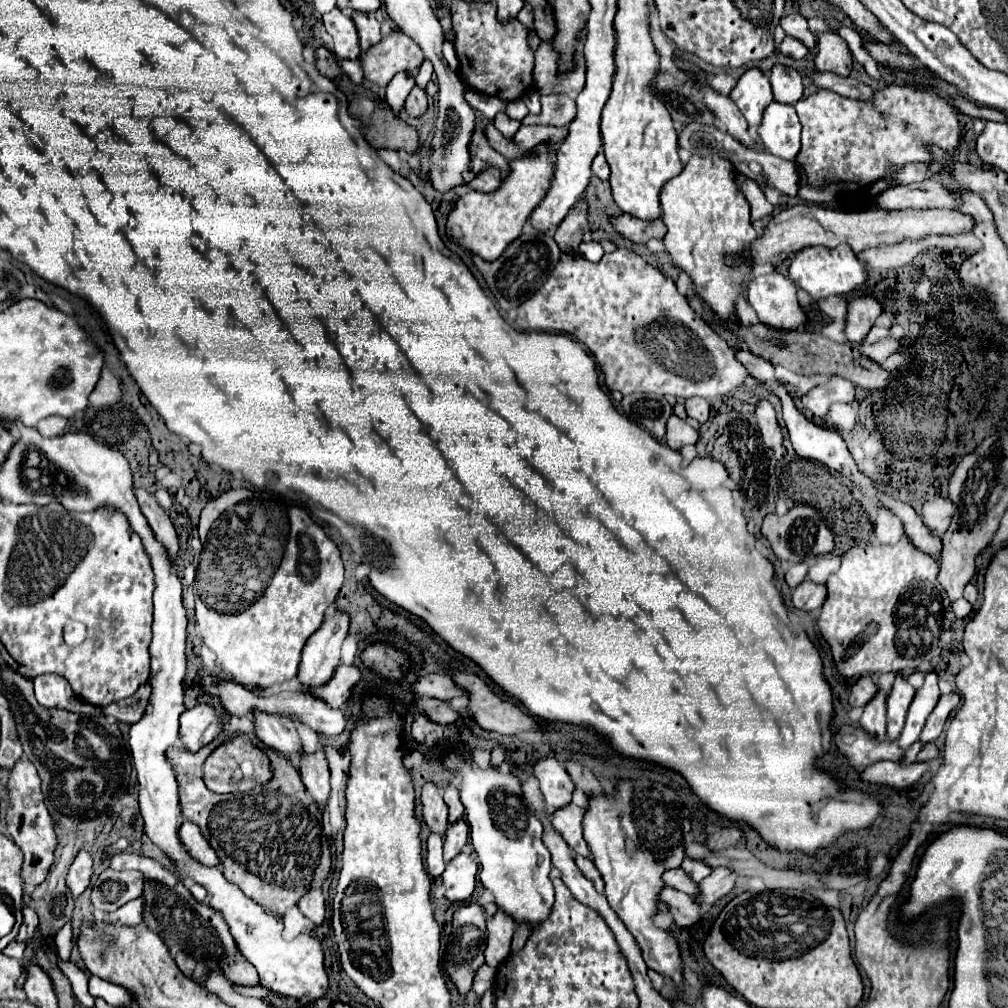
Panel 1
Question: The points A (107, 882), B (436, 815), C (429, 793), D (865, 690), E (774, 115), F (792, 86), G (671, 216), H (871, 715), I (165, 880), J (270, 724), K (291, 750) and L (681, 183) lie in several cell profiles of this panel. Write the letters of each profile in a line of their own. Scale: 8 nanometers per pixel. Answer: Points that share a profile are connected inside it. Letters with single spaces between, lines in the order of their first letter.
A
B C
D
E
F
G L
H
I
J K

